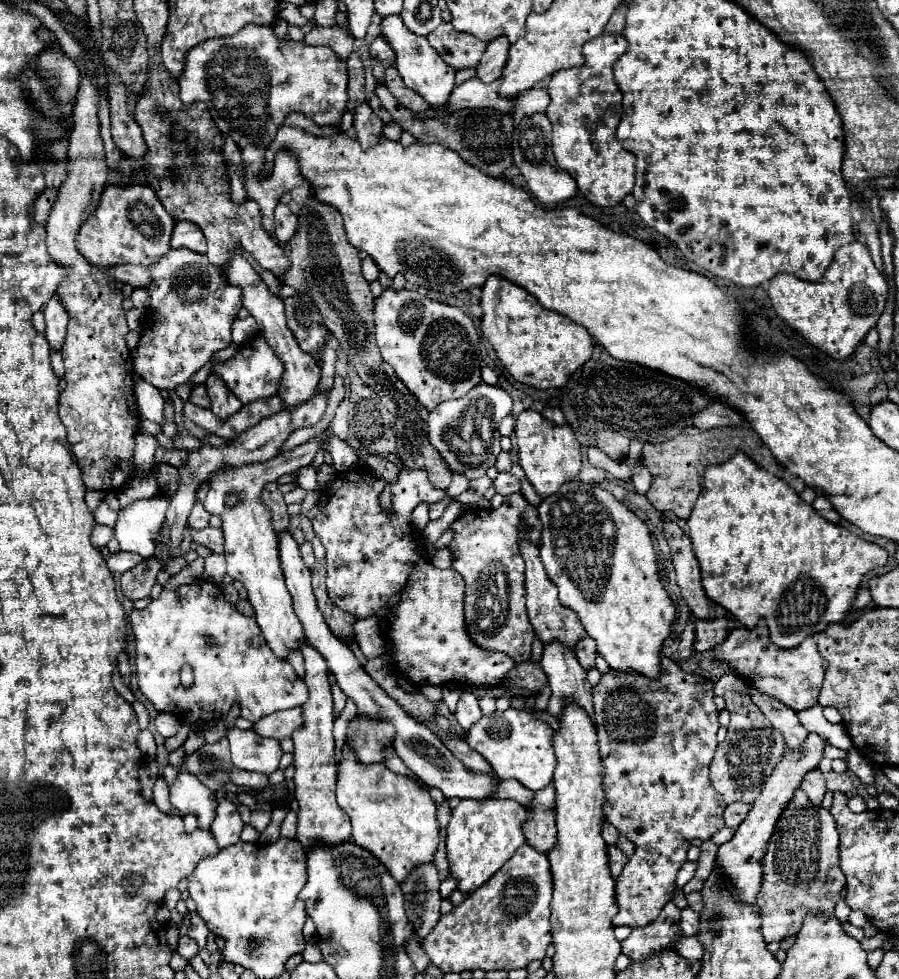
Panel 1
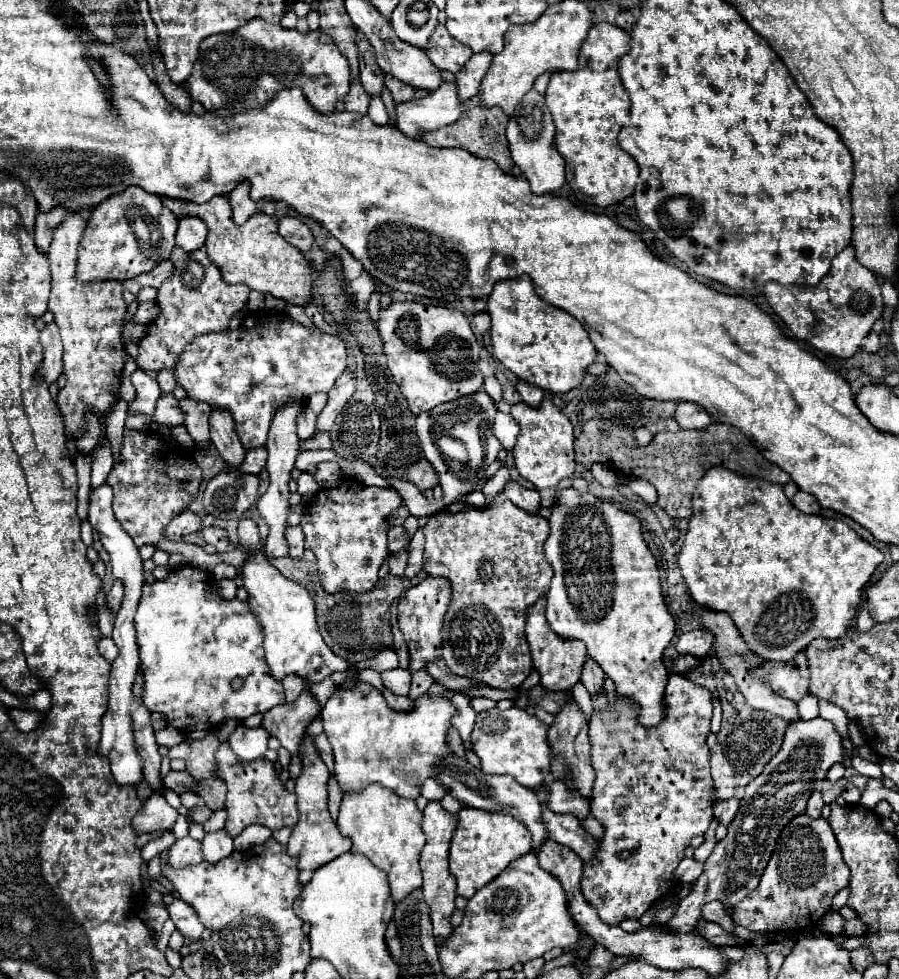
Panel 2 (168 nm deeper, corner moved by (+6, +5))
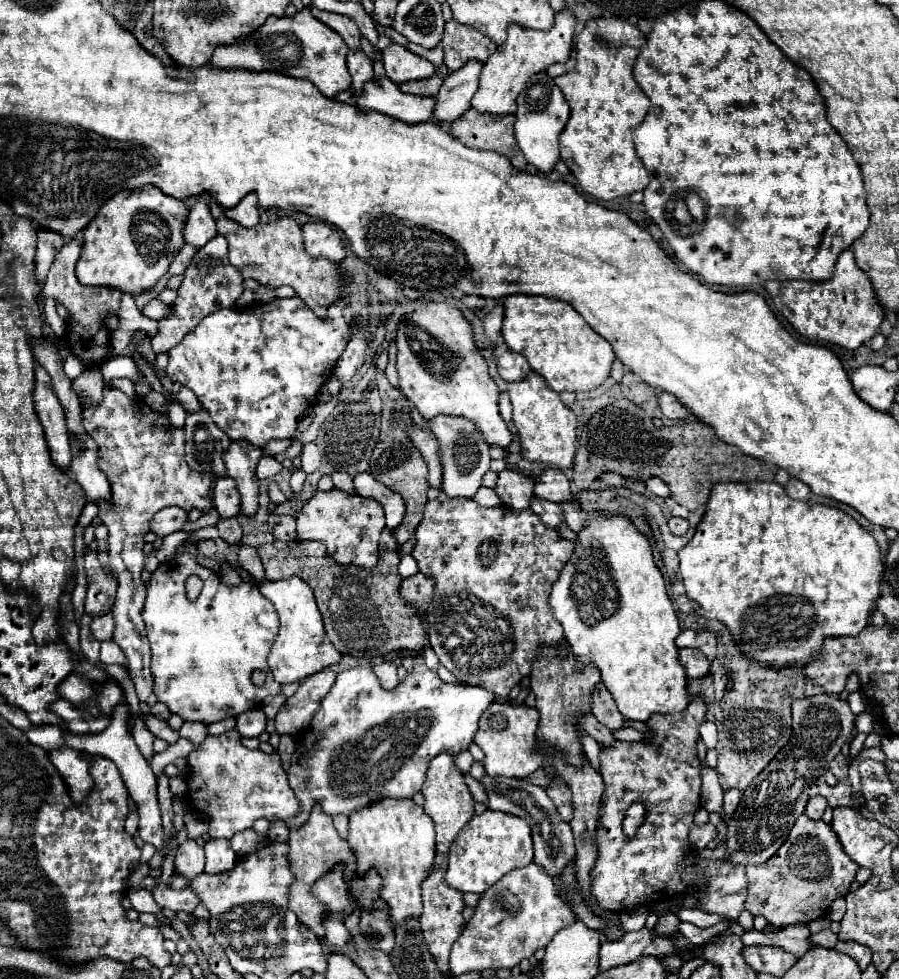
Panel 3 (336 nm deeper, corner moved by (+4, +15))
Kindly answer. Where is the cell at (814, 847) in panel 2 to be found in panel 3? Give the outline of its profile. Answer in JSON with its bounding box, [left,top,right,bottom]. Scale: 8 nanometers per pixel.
[745,815,857,927]

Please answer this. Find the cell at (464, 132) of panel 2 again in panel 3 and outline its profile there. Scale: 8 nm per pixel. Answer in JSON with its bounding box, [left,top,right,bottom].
[447,107,527,171]

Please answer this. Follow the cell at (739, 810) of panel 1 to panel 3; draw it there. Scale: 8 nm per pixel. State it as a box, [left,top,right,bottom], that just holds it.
[723,789,741,815]

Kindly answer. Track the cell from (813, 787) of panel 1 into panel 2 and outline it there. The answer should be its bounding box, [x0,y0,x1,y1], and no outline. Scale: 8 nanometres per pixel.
[807,791,823,819]

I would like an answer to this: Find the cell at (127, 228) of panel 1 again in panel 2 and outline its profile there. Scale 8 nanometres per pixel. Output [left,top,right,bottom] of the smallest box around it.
[77,187,179,283]

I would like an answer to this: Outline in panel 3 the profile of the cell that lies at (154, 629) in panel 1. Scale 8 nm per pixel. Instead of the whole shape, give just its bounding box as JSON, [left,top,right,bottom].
[141,551,281,725]

